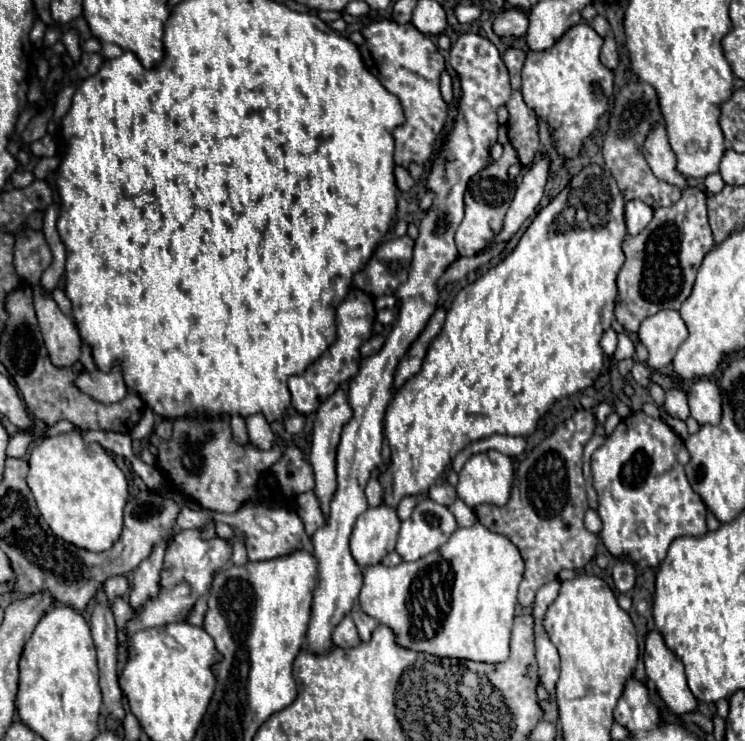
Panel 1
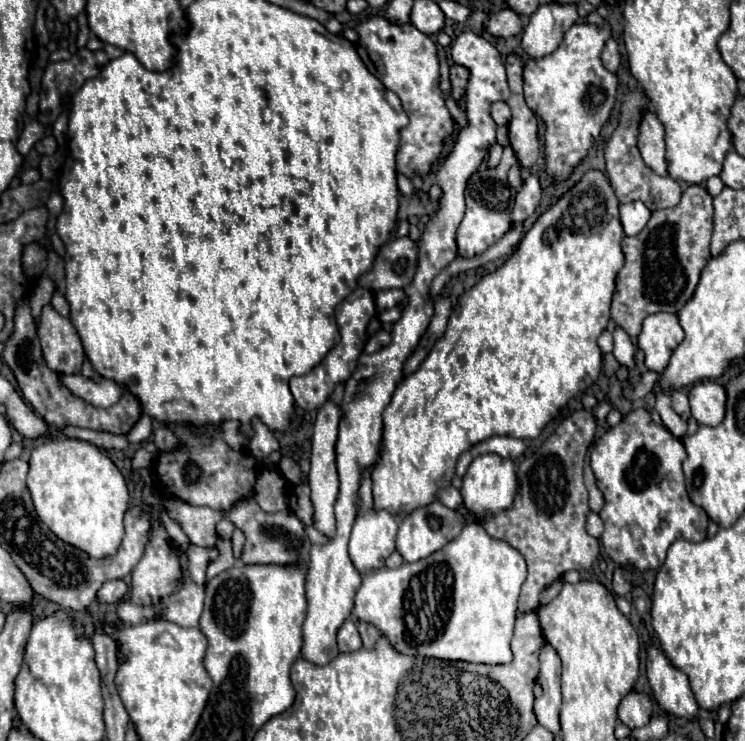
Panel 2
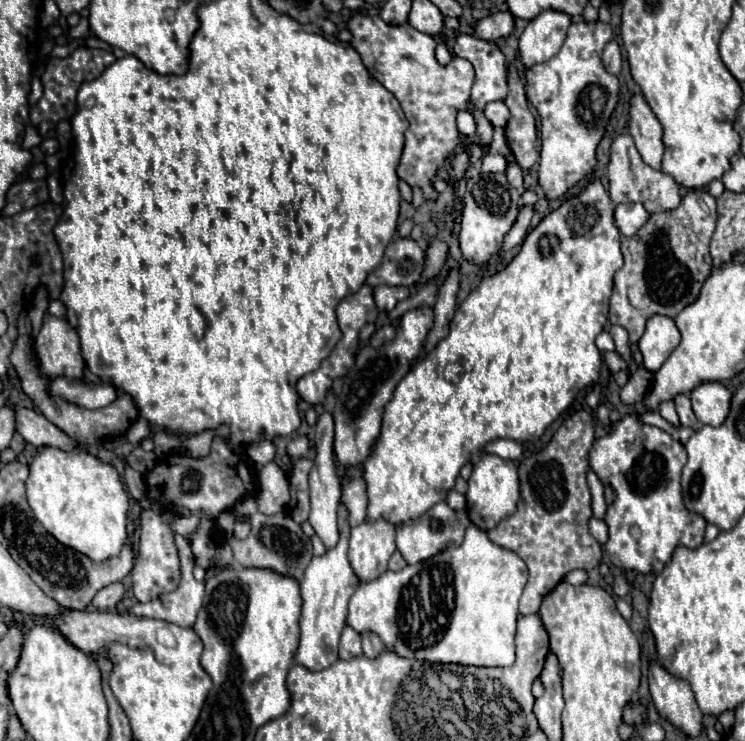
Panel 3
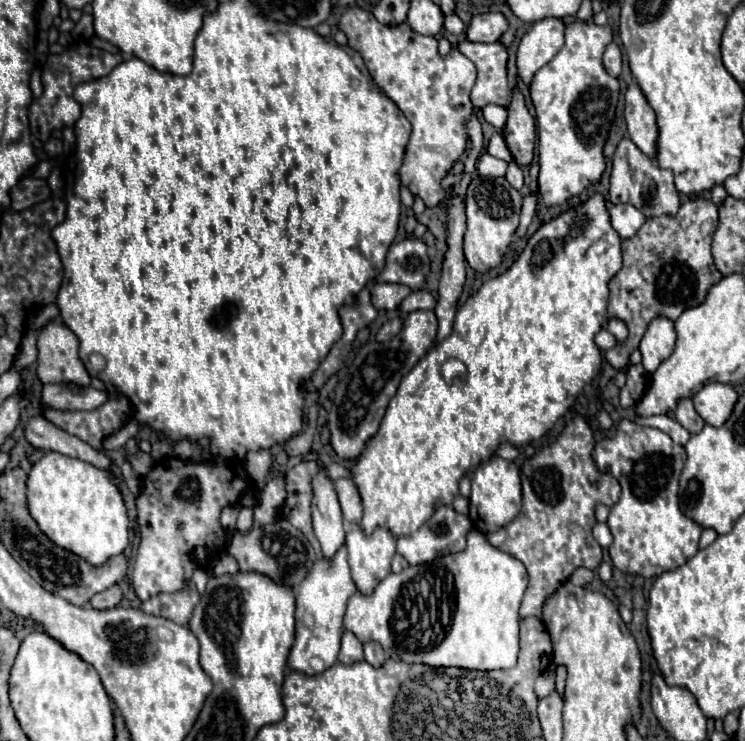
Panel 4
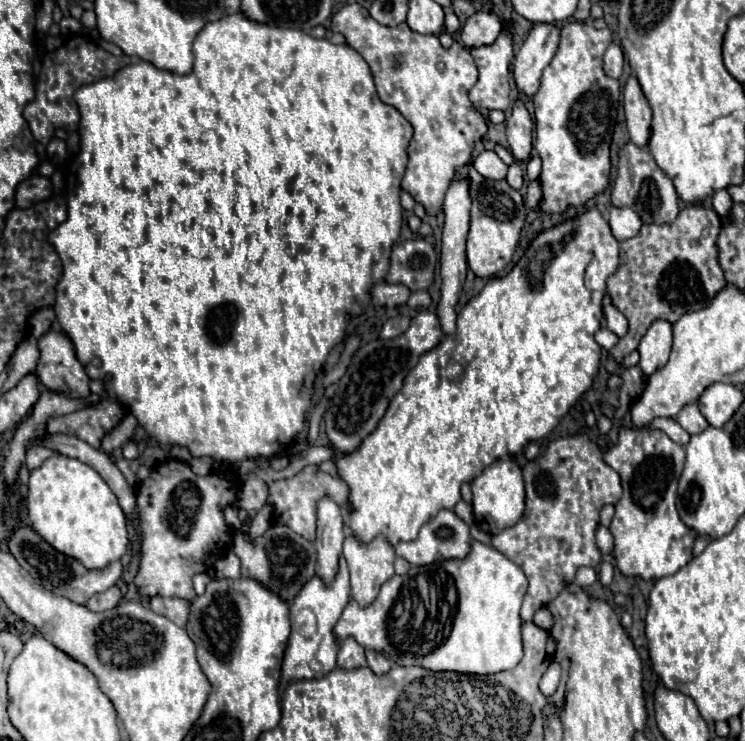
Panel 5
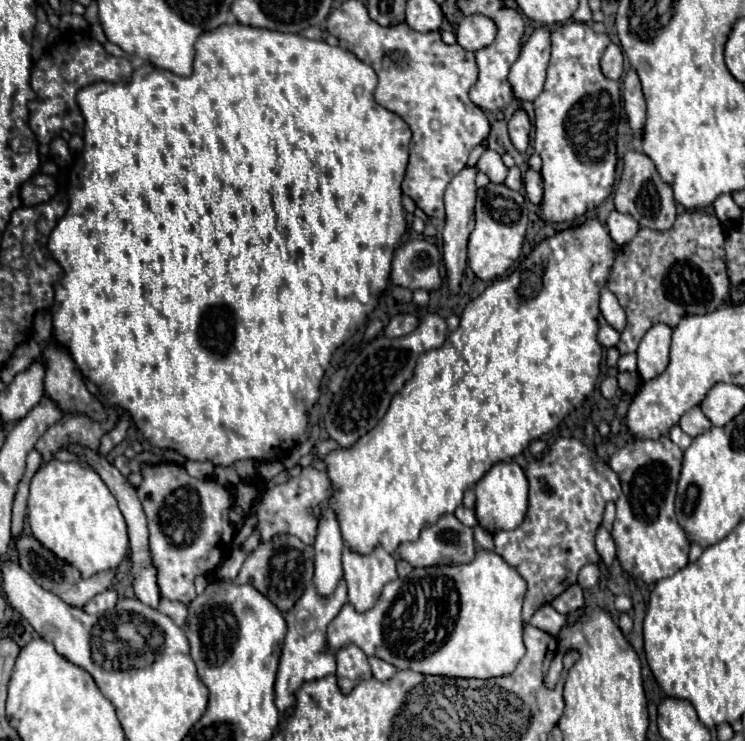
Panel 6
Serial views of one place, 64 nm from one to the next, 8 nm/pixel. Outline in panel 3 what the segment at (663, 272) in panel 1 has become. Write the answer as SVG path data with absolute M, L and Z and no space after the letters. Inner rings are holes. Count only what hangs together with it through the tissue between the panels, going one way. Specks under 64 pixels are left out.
M690 190L676 210L652 214L636 236L622 238L624 266L614 276L608 320L628 330L630 344L638 344L648 318L656 314L676 318L680 310L698 300L706 278L712 274L708 246L714 226L716 200L704 190Z

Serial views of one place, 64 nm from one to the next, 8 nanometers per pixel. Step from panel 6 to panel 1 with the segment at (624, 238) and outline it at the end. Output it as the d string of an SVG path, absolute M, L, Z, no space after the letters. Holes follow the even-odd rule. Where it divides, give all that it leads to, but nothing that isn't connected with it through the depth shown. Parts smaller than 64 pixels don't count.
M630 200L626 202L624 208L624 218L626 218L626 228L628 234L638 234L646 228L646 224L652 220L652 208L646 206L642 200Z

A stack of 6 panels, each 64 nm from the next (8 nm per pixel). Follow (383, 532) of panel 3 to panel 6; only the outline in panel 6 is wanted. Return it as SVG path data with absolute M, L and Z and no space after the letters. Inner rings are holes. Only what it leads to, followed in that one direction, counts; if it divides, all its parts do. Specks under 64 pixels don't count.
M344 548L342 568L348 586L348 604L352 604L356 612L366 612L372 608L382 588L398 578L394 556L382 548L376 548L368 556L360 556L350 548Z

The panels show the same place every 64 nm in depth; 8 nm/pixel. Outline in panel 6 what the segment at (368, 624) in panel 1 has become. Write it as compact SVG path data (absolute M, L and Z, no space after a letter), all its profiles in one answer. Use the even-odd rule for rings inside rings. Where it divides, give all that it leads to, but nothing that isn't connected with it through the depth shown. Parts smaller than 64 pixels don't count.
M374 656L370 658L370 666L372 666L372 674L374 674L374 678L380 680L380 682L390 680L390 678L398 672L392 664L388 664L388 662L380 660L380 658L374 658Z

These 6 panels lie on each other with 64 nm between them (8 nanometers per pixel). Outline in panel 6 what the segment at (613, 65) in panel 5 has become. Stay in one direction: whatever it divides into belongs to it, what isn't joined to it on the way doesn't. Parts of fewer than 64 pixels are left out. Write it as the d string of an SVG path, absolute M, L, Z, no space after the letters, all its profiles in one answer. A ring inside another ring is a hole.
M608 44L608 48L606 48L606 52L604 52L604 56L602 56L602 62L600 62L600 66L602 66L602 74L606 76L606 78L610 78L610 80L620 80L620 76L622 76L622 50L620 50L620 46L616 46L616 44Z

